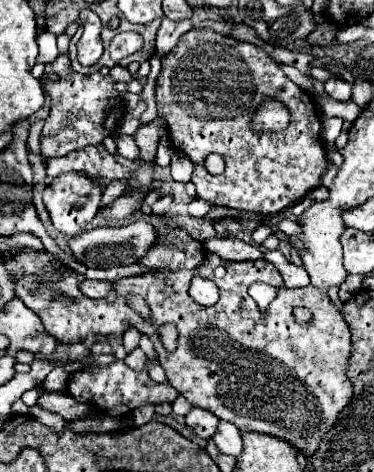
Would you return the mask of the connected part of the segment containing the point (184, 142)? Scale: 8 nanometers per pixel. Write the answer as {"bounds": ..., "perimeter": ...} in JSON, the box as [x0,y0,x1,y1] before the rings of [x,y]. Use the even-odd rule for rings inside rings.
{"bounds":[155,29,327,215],"perimeter":[[[191,29],[179,39],[177,47],[163,57],[163,67],[155,83],[155,99],[175,149],[183,151],[193,161],[195,169],[191,181],[197,187],[197,197],[211,201],[213,205],[273,215],[287,209],[291,203],[297,203],[321,183],[327,159],[321,143],[321,119],[317,105],[309,93],[285,77],[279,65],[261,47],[223,37],[211,29]],[[263,99],[279,99],[289,109],[291,123],[285,131],[265,133],[251,129],[253,111],[261,107]],[[211,153],[219,153],[227,163],[221,175],[209,175],[205,169],[205,159]]]}

